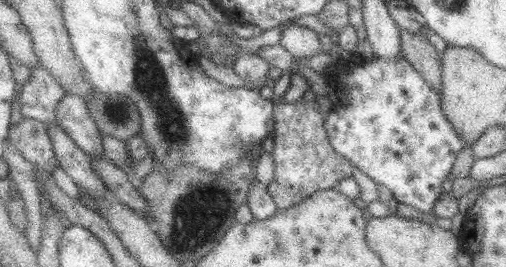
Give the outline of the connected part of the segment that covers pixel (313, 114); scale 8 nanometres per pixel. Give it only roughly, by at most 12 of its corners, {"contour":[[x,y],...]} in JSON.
{"contour":[[312,95],[277,104],[277,178],[295,208],[357,168],[333,147]]}

